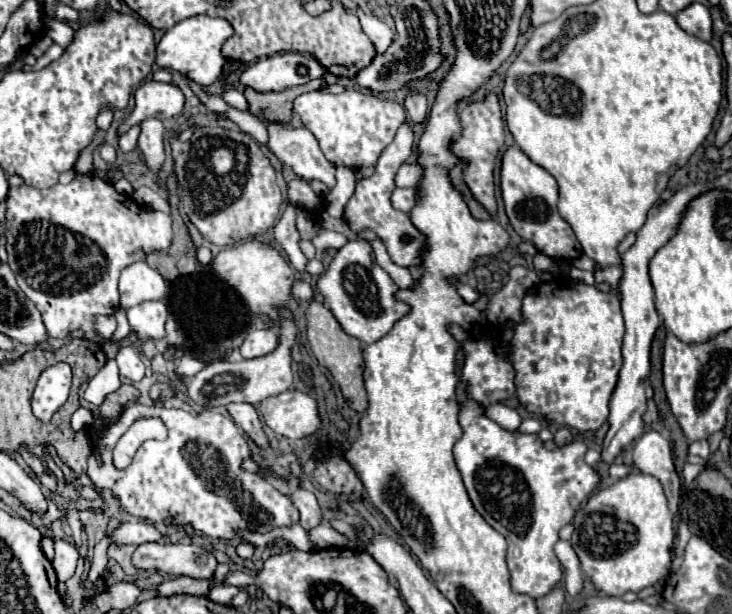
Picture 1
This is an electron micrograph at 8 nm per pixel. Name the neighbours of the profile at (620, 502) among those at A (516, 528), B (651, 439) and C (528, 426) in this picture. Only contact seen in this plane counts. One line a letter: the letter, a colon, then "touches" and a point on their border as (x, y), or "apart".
A: touches (584, 502)
B: touches (662, 489)
C: apart

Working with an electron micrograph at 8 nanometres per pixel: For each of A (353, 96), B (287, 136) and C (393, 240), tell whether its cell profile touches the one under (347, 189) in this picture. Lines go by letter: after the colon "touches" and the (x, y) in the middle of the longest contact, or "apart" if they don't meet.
A: touches (346, 166)
B: touches (335, 178)
C: touches (349, 199)

